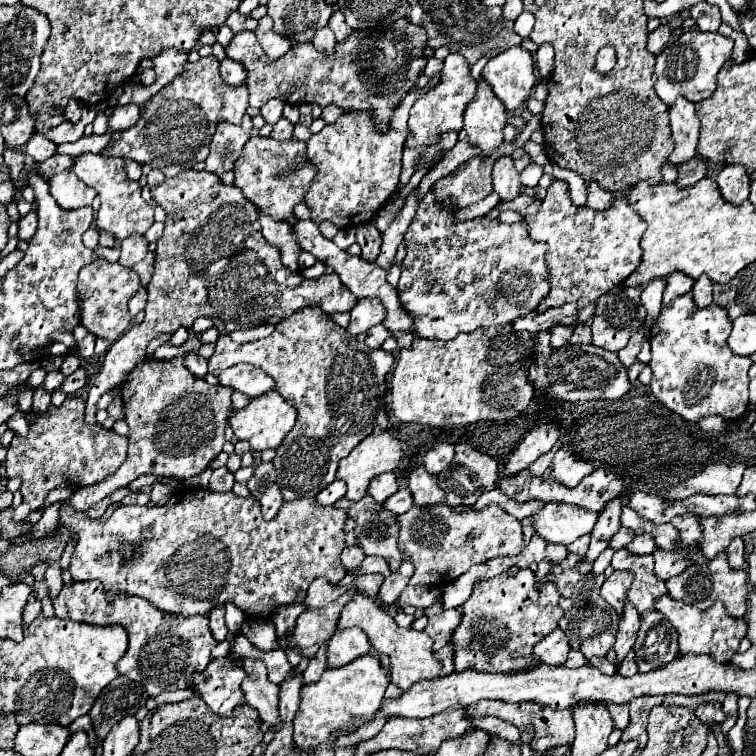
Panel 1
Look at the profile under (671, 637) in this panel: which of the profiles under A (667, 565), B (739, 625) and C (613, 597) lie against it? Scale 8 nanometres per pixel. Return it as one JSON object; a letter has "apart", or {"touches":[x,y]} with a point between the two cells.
{"A":"apart","B":{"touches":[672,625]},"C":"apart"}

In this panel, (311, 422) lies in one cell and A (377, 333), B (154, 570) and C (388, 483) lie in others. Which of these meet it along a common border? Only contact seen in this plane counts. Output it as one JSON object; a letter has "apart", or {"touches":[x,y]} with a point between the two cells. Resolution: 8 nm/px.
{"A":{"touches":[371,347]},"B":{"touches":[299,499]},"C":"apart"}

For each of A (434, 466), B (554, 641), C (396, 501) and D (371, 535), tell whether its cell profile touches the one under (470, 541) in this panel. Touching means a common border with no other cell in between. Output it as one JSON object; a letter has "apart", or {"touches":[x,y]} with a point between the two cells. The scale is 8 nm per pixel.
{"A":"apart","B":"apart","C":{"touches":[406,510]},"D":{"touches":[397,538]}}

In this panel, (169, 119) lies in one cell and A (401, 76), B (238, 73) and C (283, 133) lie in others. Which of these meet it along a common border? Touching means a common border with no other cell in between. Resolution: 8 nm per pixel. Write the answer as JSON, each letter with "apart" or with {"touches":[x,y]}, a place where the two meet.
{"A":{"touches":[248,93]},"B":{"touches":[225,81]},"C":"apart"}

